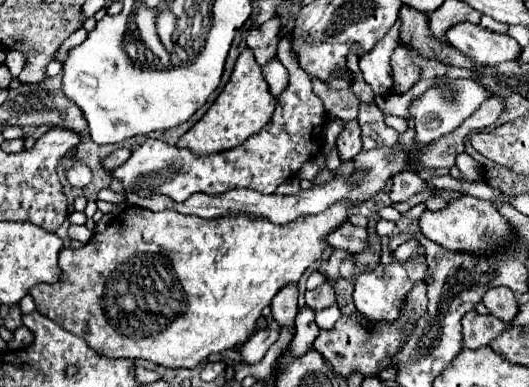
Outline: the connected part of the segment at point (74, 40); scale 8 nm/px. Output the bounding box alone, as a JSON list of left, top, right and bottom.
[53,28,87,64]

